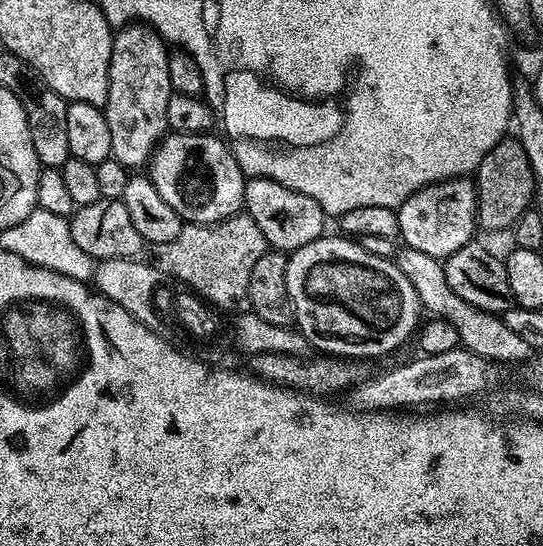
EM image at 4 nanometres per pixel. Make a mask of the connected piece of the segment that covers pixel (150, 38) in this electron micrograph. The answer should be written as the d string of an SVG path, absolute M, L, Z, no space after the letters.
M129 23L115 30L112 39L112 54L108 68L108 101L104 106L104 118L110 127L111 160L132 171L136 160L147 162L152 156L153 148L160 144L166 133L164 112L166 103L174 92L170 83L168 55L170 49L163 37L147 23Z

